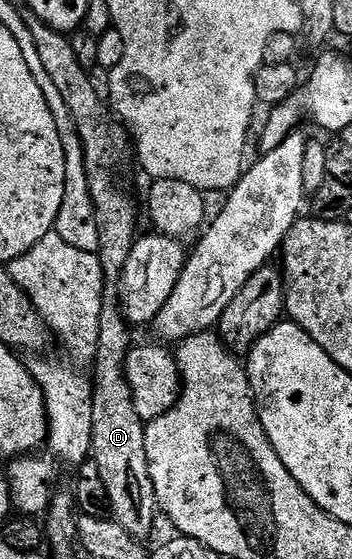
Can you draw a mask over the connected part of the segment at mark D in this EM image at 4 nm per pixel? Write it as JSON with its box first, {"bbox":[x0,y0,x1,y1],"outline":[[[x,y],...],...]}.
{"bbox":[26,19,157,542],"outline":[[[34,19],[26,22],[27,29],[33,37],[33,47],[37,47],[37,56],[41,59],[41,67],[45,67],[45,75],[65,99],[65,107],[69,107],[69,115],[75,124],[75,134],[83,148],[83,162],[89,183],[89,195],[95,208],[97,231],[99,232],[99,262],[103,272],[103,310],[97,323],[97,343],[93,350],[95,356],[95,377],[93,373],[93,443],[91,444],[90,460],[97,463],[97,471],[101,475],[101,483],[105,483],[105,491],[109,491],[111,517],[136,541],[146,542],[146,537],[155,529],[157,506],[153,481],[149,479],[149,463],[145,455],[145,423],[141,415],[137,415],[137,407],[133,407],[133,395],[127,382],[127,355],[133,348],[131,341],[132,326],[128,325],[123,316],[119,295],[119,280],[123,277],[125,259],[129,259],[129,251],[135,246],[135,201],[127,190],[127,164],[133,161],[133,142],[128,134],[127,126],[115,116],[110,104],[99,98],[95,85],[91,82],[92,74],[77,63],[77,55],[73,55],[71,38],[66,33],[57,33],[43,21]]]}

